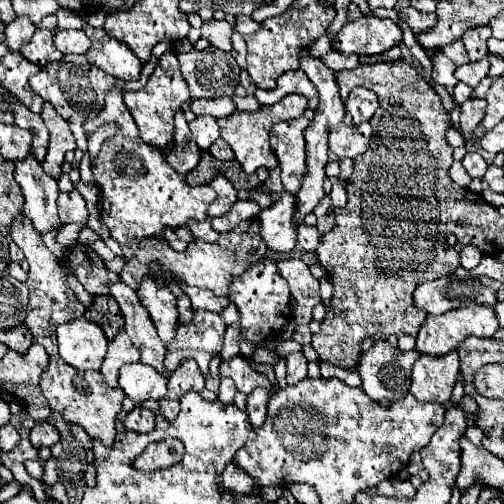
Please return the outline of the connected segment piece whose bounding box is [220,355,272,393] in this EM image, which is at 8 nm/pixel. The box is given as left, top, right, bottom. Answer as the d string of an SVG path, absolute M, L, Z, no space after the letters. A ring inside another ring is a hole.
M240 355L220 363L220 377L230 377L236 383L238 391L242 393L252 393L256 387L266 387L266 389L272 387L268 379L262 373L256 373L252 367L248 367L244 357Z

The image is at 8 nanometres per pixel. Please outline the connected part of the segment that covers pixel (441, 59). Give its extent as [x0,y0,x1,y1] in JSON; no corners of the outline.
[430,49,458,89]

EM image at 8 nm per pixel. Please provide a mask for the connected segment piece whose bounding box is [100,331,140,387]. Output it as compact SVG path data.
M120 331L110 343L108 343L108 353L104 357L100 373L104 375L104 383L116 387L118 385L118 369L126 363L134 363L140 359L140 351L134 349L130 337Z

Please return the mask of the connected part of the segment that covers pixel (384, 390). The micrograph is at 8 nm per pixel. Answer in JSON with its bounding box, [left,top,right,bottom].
[358,341,420,401]

